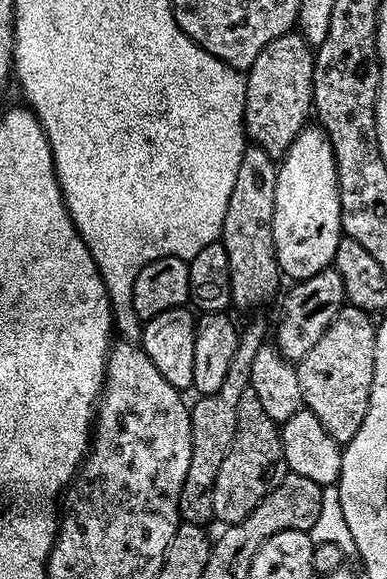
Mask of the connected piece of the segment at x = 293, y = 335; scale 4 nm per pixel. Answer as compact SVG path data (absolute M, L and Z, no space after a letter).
M333 268L321 270L316 276L293 283L290 292L282 302L282 312L278 322L276 345L283 358L297 364L316 345L316 340L324 336L328 324L338 315L345 305L346 293L343 280Z

